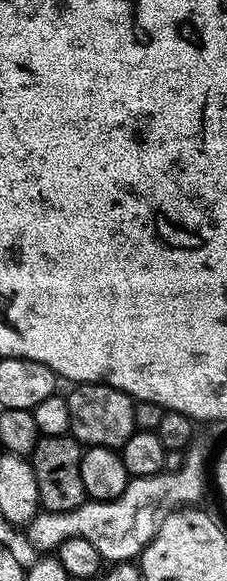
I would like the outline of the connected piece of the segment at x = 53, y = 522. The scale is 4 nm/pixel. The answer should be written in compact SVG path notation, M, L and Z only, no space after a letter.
M191 450L185 456L178 471L163 470L157 475L143 479L131 478L130 484L120 493L118 499L96 499L81 503L76 509L67 511L39 510L24 524L26 539L38 550L38 553L57 552L64 541L80 537L88 541L100 553L103 561L111 564L134 561L141 556L154 532L158 530L160 520L167 513L194 505L202 495L202 486L208 483L208 475L202 472L202 455Z

